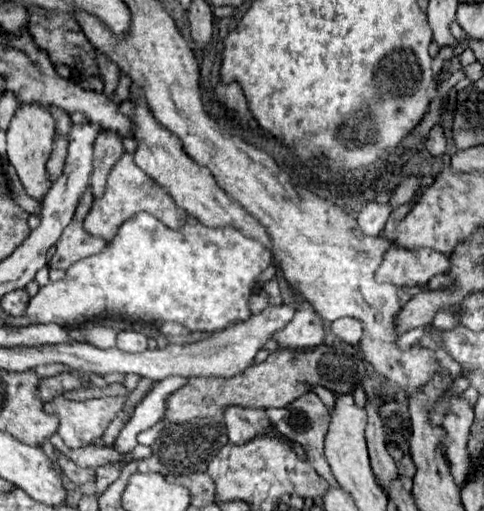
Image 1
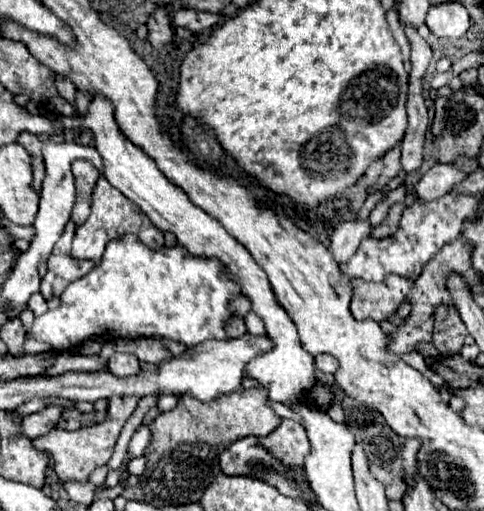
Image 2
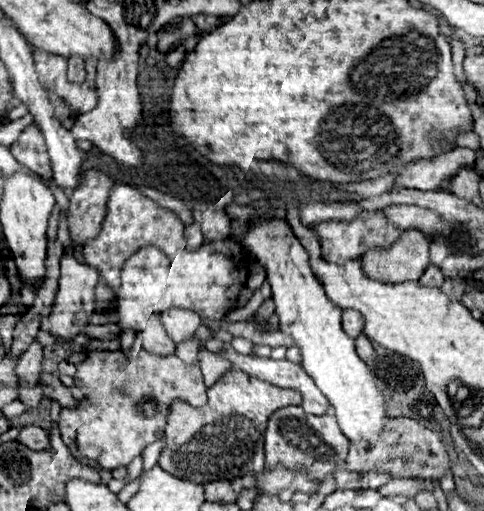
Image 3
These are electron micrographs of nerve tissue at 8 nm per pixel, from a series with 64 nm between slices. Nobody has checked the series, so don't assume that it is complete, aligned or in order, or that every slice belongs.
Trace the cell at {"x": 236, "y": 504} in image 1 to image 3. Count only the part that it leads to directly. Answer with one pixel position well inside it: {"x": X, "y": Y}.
{"x": 246, "y": 501}

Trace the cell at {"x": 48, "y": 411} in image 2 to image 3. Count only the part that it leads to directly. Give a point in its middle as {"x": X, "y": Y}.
{"x": 36, "y": 439}

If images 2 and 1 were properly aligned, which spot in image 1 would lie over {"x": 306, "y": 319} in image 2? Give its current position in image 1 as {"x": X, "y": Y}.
{"x": 322, "y": 286}

